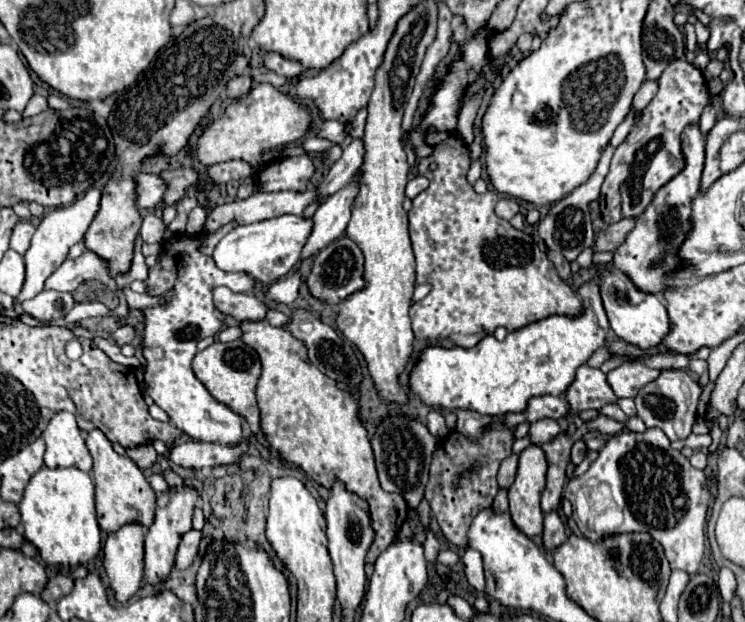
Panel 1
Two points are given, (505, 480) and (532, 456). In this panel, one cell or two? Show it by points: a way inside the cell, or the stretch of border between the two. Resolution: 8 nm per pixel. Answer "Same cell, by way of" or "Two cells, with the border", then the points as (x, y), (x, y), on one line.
Two cells, with the border (507, 489), (510, 489), (510, 486), (512, 486), (512, 484), (514, 483), (518, 467), (519, 456)

